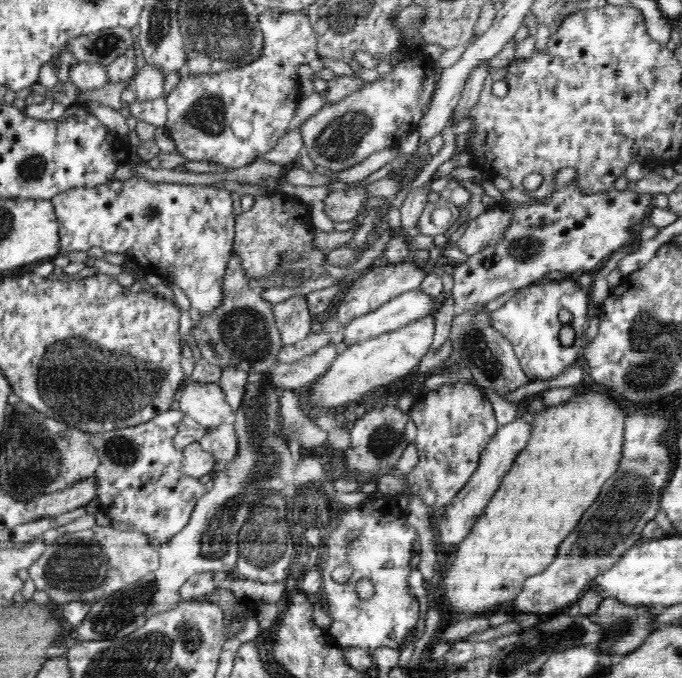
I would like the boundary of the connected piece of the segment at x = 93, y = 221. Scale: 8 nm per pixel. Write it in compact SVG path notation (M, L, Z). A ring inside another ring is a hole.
M139 176L131 177L127 180L111 179L106 184L95 186L94 188L72 188L66 192L56 194L53 200L55 215L59 224L60 246L64 253L72 252L72 250L87 251L92 246L102 248L104 252L116 252L118 254L129 255L136 265L143 270L144 274L149 273L159 275L166 282L174 282L180 286L180 290L186 294L191 302L191 307L196 308L201 314L212 314L224 300L224 293L222 293L222 282L227 268L227 264L233 251L233 244L235 239L235 215L238 211L237 198L228 190L216 188L213 185L198 185L198 184L172 184L162 182L150 182L145 178Z

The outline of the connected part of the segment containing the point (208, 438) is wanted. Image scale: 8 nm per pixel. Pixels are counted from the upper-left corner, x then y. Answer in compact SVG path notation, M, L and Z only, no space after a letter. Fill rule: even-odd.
M229 420L221 426L210 429L210 432L205 434L199 444L206 452L214 456L217 468L227 465L236 457L238 450L235 427Z

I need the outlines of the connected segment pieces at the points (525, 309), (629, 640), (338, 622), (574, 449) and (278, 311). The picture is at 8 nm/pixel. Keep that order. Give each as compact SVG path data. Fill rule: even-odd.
M569 277L536 282L518 289L505 304L491 312L491 324L511 342L522 370L528 378L548 380L556 378L572 364L580 362L590 317L590 291L585 290L575 277ZM560 310L568 310L572 314L572 320L567 324L560 321ZM566 325L575 332L574 342L568 347L564 347L558 337L560 330Z
M602 597L596 612L592 612L587 618L600 626L600 632L602 632L601 639L598 640L600 650L606 650L610 656L619 656L620 658L632 650L636 650L646 640L646 636L653 633L653 618L656 616L657 610L658 608L626 604L612 597ZM606 642L610 642L610 644L604 645Z
M370 495L364 503L360 503L355 508L348 508L338 518L338 524L333 532L330 532L328 544L323 550L323 567L320 567L322 578L321 594L326 595L328 600L328 612L332 619L327 630L342 647L358 647L365 649L370 655L380 646L396 648L401 650L408 636L418 624L418 601L412 597L412 589L409 589L408 574L410 572L410 560L412 560L412 550L414 543L418 539L415 528L407 521L406 511L398 508L398 502L388 502L388 499L382 499ZM350 532L360 532L356 540L348 540ZM348 562L352 566L352 574L347 582L340 584L334 581L332 570L338 568L340 564ZM360 578L368 578L373 583L374 595L368 600L357 597L354 591L355 584Z
M589 391L586 394L577 394L564 405L558 407L545 407L540 412L534 413L533 436L522 452L518 452L517 458L514 460L512 468L506 474L506 478L502 480L498 492L494 494L492 502L484 508L484 516L480 516L474 524L474 528L470 530L470 534L458 544L458 548L451 554L450 564L446 566L446 575L444 576L444 590L446 600L452 610L457 612L457 615L479 615L487 614L487 611L494 606L500 606L500 604L506 604L514 600L522 590L524 580L529 576L534 576L538 572L544 572L550 564L552 564L556 554L558 554L558 544L576 528L576 524L580 522L582 514L586 512L586 508L598 498L604 482L610 479L610 476L614 476L619 468L622 459L622 447L625 434L625 416L626 407L615 396L610 393L598 393L597 391Z
M301 295L292 296L274 305L272 316L280 331L283 346L304 340L310 334L312 319L306 299Z

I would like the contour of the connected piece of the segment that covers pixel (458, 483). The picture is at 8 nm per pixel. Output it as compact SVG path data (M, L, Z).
M456 382L442 384L438 389L427 392L415 401L414 408L407 414L418 427L414 440L418 452L418 466L406 475L409 490L430 508L444 508L452 502L452 498L464 488L464 485L478 469L481 452L498 431L499 424L489 398L485 396L478 384L472 382Z

